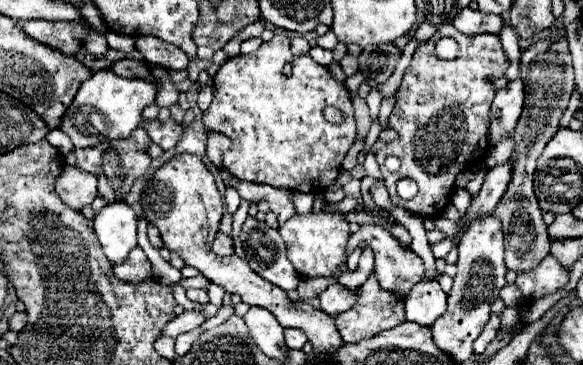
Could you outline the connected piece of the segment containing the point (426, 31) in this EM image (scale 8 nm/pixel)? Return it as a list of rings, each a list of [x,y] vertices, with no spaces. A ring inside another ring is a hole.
[[[425,20],[425,22],[419,24],[419,28],[417,28],[417,32],[415,32],[413,38],[419,40],[419,42],[427,42],[435,32],[437,32],[437,26],[433,26],[433,24],[429,24],[429,22]]]

